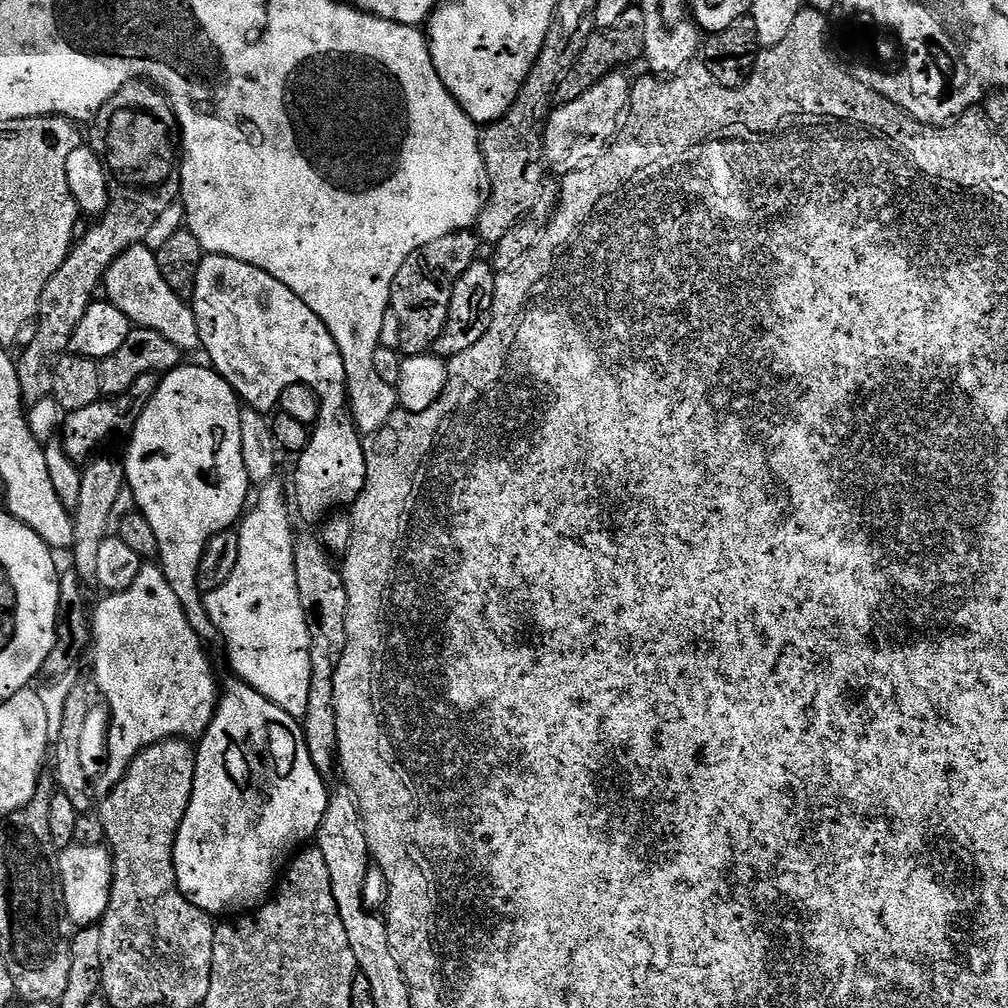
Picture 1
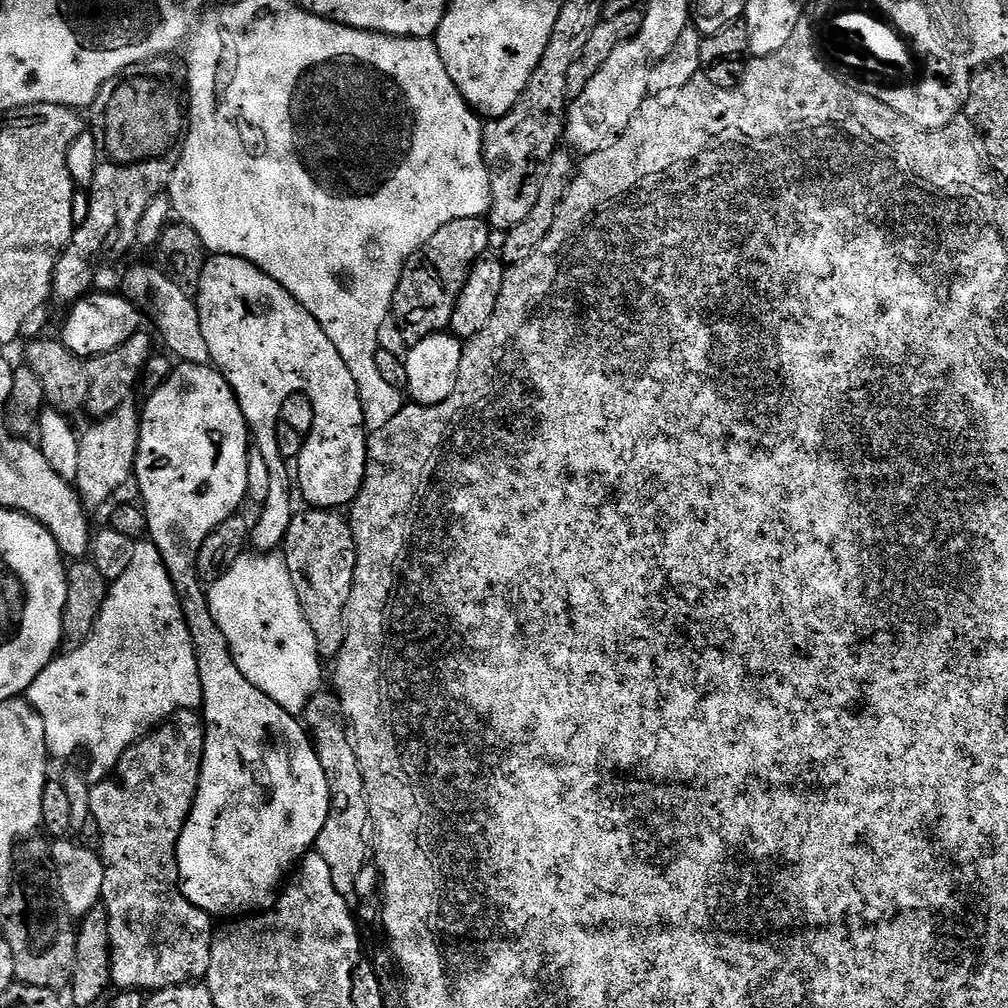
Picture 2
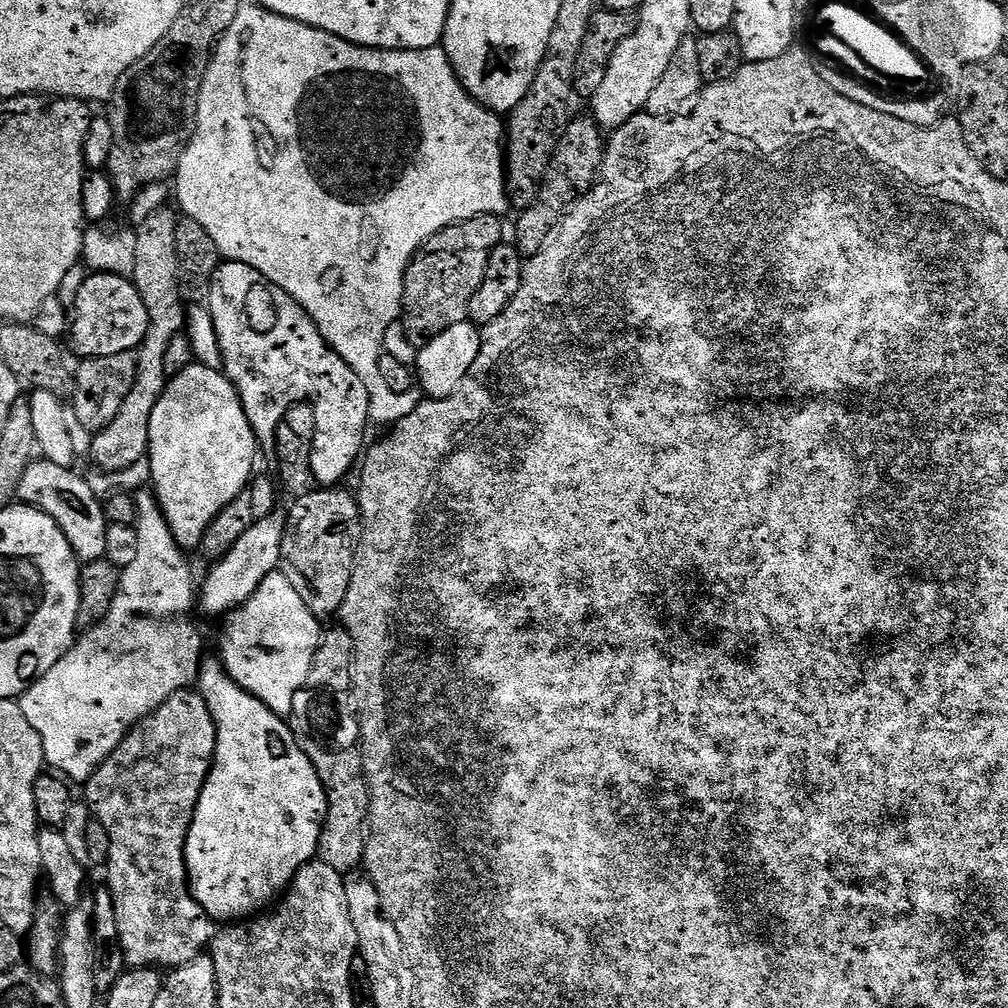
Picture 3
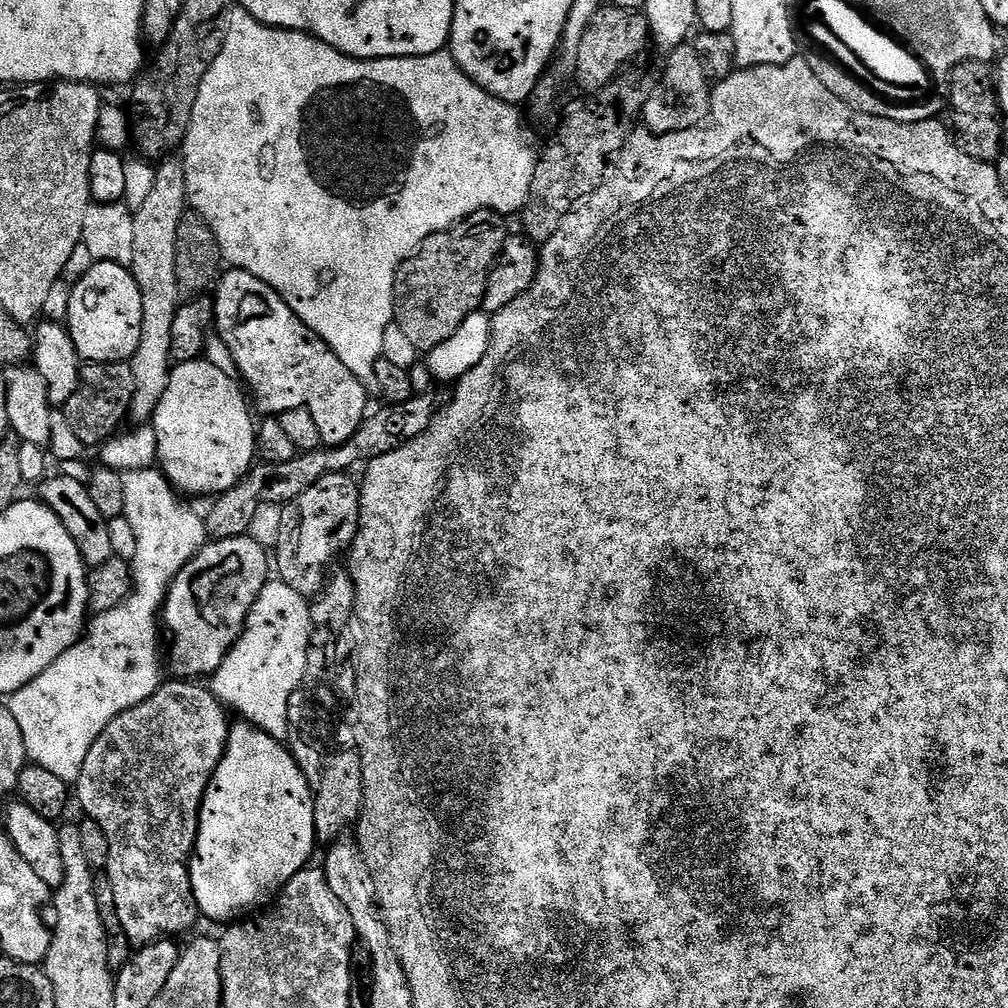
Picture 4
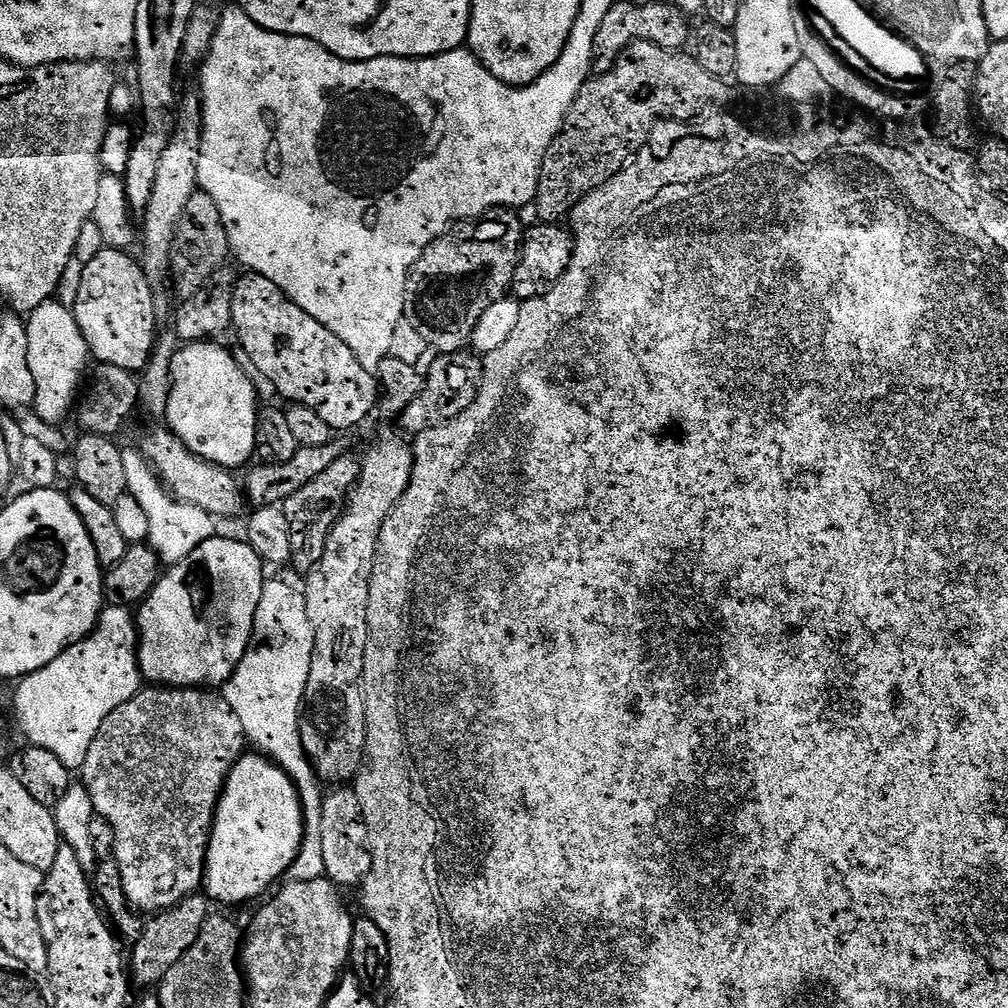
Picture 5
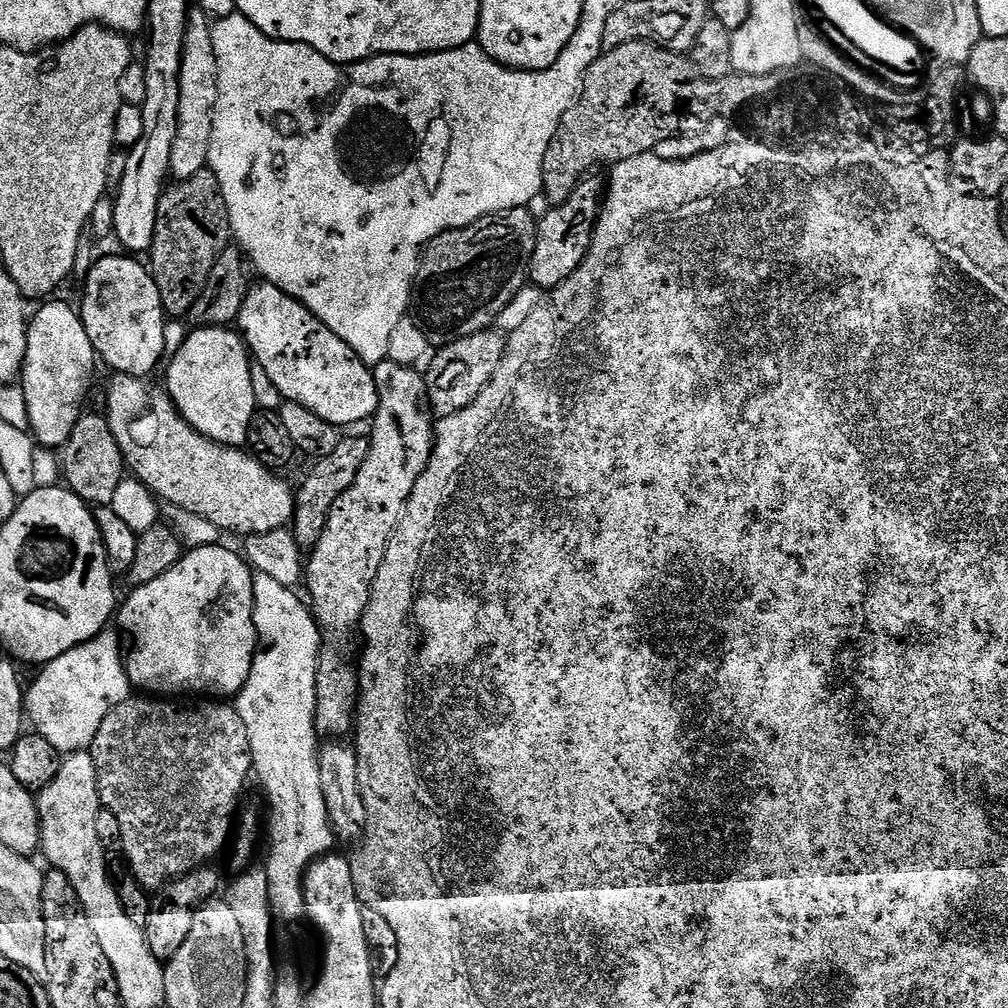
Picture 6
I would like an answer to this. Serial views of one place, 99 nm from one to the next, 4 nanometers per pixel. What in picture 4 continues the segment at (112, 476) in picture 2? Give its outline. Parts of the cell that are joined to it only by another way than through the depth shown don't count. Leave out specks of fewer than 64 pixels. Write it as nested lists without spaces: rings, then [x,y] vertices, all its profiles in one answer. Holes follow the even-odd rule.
[[[165,159],[161,163],[163,165],[156,168],[153,191],[134,215],[134,247],[129,267],[142,293],[143,316],[142,338],[138,350],[128,362],[135,384],[129,417],[136,422],[146,422],[155,417],[158,402],[169,386],[171,327],[182,303],[177,282],[177,234],[178,222],[188,210],[188,187],[183,163],[172,159]]]

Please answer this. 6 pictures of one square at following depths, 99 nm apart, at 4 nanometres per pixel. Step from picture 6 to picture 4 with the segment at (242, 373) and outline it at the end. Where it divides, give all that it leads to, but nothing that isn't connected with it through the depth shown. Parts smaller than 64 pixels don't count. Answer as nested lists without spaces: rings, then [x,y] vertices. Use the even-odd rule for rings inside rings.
[[[207,358],[176,364],[171,369],[169,386],[162,400],[158,402],[154,417],[154,427],[158,434],[158,464],[175,491],[185,497],[219,496],[221,492],[234,487],[257,459],[257,425],[254,420],[252,424],[252,416],[248,413],[249,401],[241,385],[239,383],[236,385],[236,382],[233,377],[222,374],[222,370],[218,370],[218,366],[214,366]]]

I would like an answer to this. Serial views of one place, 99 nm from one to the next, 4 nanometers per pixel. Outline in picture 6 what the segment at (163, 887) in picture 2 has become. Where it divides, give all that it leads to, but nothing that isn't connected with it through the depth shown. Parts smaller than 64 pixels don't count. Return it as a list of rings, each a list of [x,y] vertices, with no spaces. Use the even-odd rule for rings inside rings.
[[[136,694],[133,695],[126,702],[122,702],[118,706],[114,706],[110,710],[110,714],[106,714],[106,718],[102,722],[102,726],[98,730],[98,734],[94,738],[92,747],[90,749],[92,757],[94,758],[94,766],[98,770],[98,790],[100,791],[100,802],[103,807],[110,810],[110,814],[114,814],[114,818],[118,818],[118,826],[120,827],[120,838],[119,843],[124,844],[124,856],[128,859],[128,864],[132,867],[130,870],[130,876],[137,881],[147,890],[159,890],[164,887],[164,885],[169,884],[171,880],[176,880],[180,876],[185,876],[190,874],[196,868],[205,867],[209,862],[212,862],[212,859],[219,854],[220,851],[224,848],[224,843],[228,840],[228,835],[232,832],[232,819],[236,816],[236,807],[240,804],[240,795],[244,792],[244,787],[248,784],[248,776],[250,780],[250,773],[253,771],[254,765],[252,762],[252,751],[250,750],[250,738],[246,734],[246,722],[242,722],[242,718],[236,713],[235,707],[231,703],[221,702],[216,698],[196,698],[193,704],[175,704],[175,699],[172,698],[153,698],[148,694]]]

